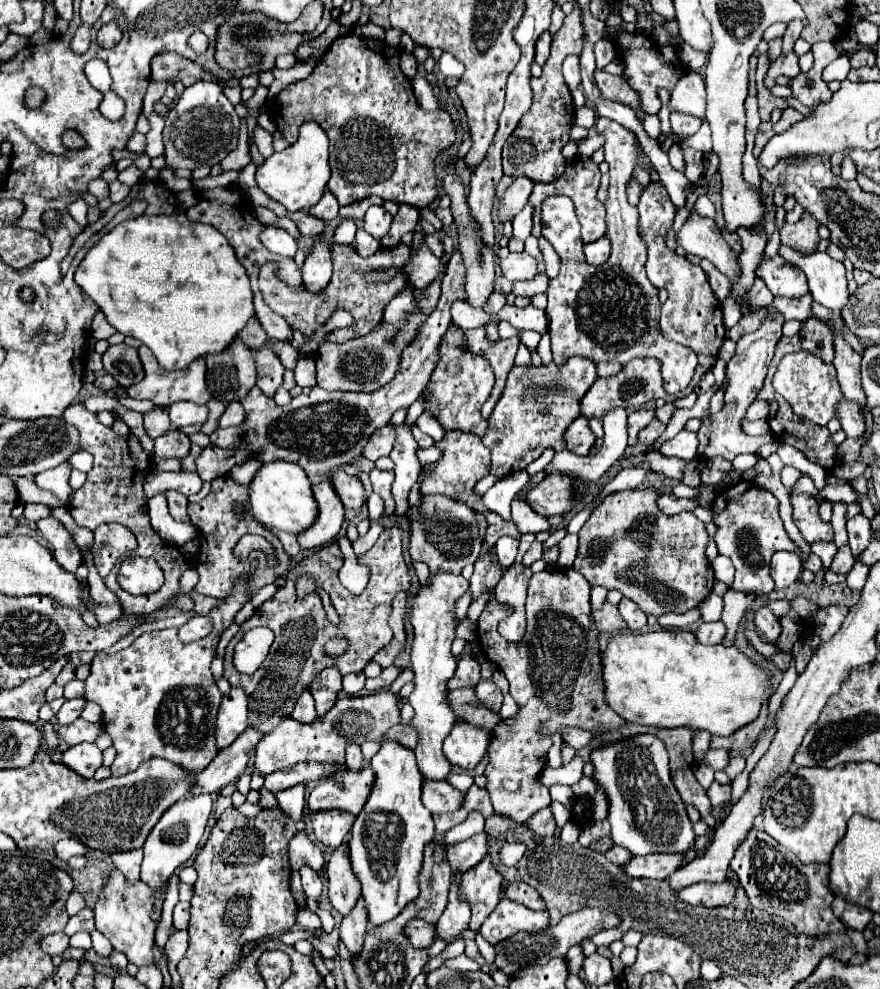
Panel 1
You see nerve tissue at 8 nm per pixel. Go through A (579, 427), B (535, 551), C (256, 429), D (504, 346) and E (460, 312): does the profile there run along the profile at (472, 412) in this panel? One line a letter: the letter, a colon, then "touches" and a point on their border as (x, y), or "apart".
A: apart
B: apart
C: touches (438, 358)
D: touches (491, 387)
E: touches (458, 324)

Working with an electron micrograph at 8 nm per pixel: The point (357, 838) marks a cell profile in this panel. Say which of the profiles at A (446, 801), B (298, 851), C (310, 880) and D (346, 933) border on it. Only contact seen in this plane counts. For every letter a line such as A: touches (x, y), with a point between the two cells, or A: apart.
A: touches (422, 800)
B: apart
C: apart
D: touches (366, 910)

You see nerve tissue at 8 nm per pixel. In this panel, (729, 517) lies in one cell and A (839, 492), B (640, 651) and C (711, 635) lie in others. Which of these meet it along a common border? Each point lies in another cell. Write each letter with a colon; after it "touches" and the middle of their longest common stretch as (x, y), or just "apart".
A: apart
B: apart
C: apart

